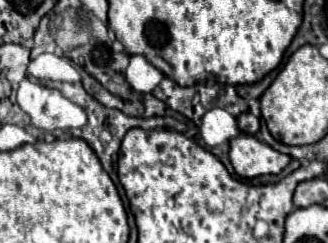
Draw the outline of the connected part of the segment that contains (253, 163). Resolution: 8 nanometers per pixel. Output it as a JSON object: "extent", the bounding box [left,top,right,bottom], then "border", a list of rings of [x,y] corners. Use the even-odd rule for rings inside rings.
{"extent":[230,134,290,180],"border":[[[242,134],[230,142],[230,162],[240,178],[254,180],[266,174],[280,174],[290,162],[290,156],[272,150],[254,136]]]}

